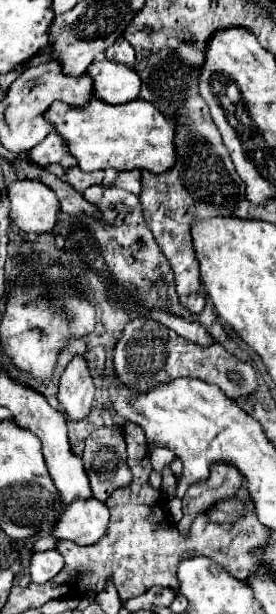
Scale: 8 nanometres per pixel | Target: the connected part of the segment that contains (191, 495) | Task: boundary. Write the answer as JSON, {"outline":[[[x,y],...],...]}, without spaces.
{"outline":[[[217,464],[211,468],[207,482],[191,484],[183,496],[183,518],[177,522],[177,530],[185,534],[197,514],[205,514],[207,506],[215,506],[221,500],[235,496],[243,486],[243,476],[233,466]]]}

